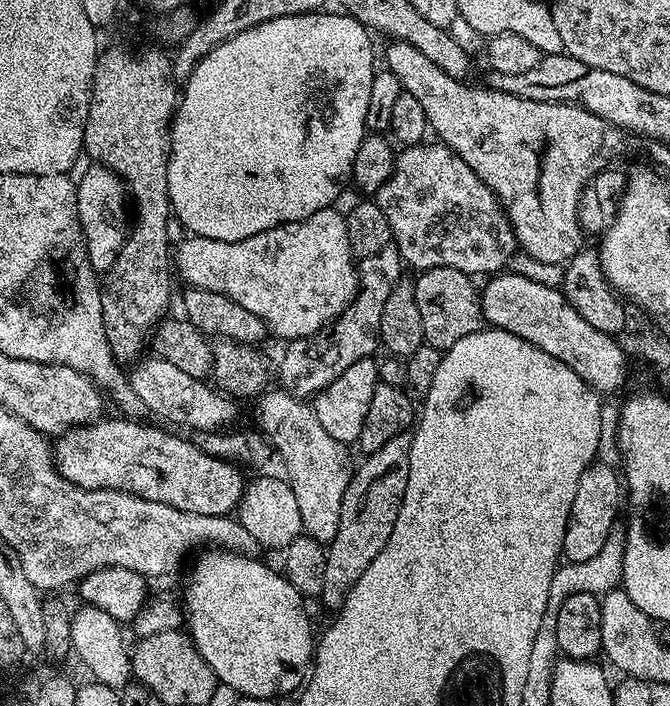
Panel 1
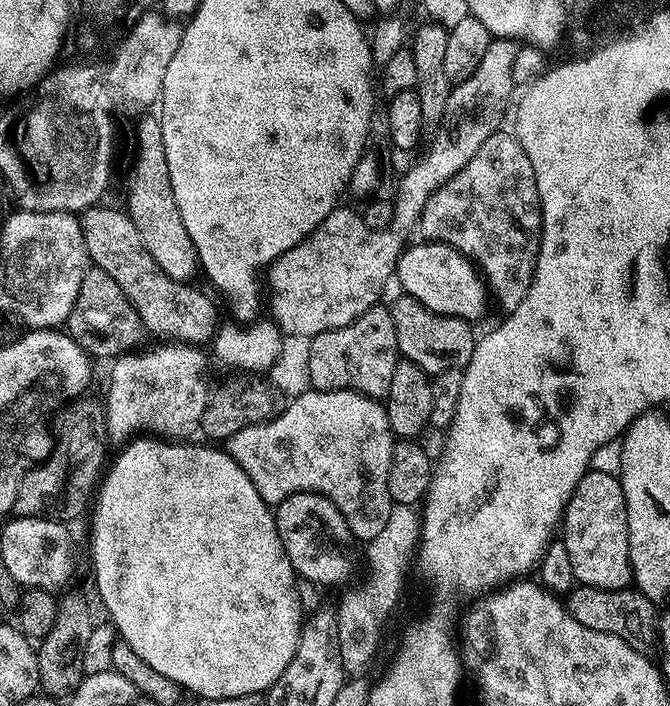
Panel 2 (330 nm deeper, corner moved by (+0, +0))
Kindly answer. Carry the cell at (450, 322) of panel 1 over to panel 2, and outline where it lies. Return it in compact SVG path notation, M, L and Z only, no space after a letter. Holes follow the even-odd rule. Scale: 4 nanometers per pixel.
M397 295L396 301L390 304L392 317L394 318L394 334L398 337L398 350L401 357L407 363L413 364L429 377L435 377L446 370L465 369L476 349L477 333L472 333L473 325L467 320L459 320L453 316L439 316L437 312L431 312L426 306L418 303L413 296Z

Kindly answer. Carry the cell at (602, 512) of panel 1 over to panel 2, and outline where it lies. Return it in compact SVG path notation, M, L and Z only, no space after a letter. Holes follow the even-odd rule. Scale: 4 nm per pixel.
M589 471L578 482L562 517L562 539L570 553L577 585L602 590L627 588L633 583L626 526L626 498L619 475Z

